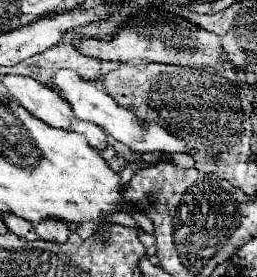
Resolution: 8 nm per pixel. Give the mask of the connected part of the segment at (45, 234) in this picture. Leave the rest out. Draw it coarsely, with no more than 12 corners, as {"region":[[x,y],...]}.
{"region":[[60,219],[34,223],[44,241],[64,243],[70,235],[68,223]]}

